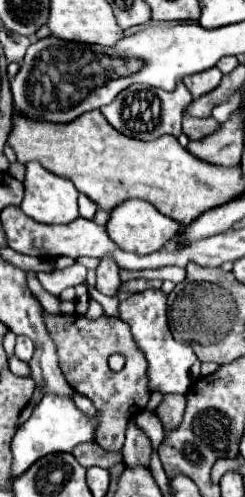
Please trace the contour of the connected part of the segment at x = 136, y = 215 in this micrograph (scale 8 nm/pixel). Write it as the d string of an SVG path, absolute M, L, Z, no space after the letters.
M127 200L127 202L115 206L111 210L109 222L105 226L109 238L113 242L117 242L117 246L121 246L121 250L129 250L129 252L135 252L141 256L161 250L161 246L165 246L169 242L169 238L173 238L173 234L177 234L179 228L181 226L175 220L161 214L145 200Z

